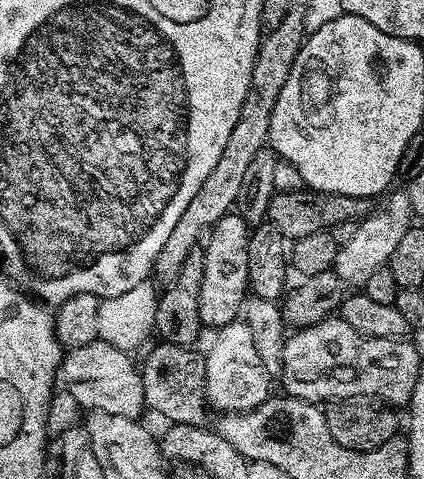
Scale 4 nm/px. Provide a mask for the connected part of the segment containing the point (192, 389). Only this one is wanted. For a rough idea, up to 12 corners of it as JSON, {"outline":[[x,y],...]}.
{"outline":[[165,341],[140,363],[146,406],[203,425],[206,360]]}

